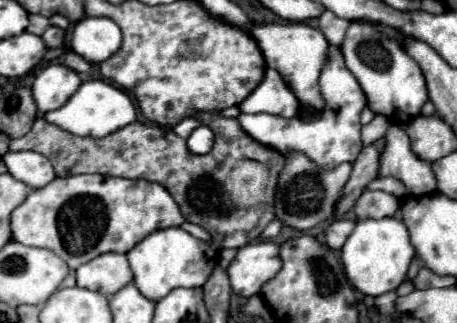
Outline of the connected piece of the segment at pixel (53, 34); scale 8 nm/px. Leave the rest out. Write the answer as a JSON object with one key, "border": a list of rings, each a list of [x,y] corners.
{"border":[[[49,26],[41,38],[43,38],[43,42],[45,42],[47,48],[61,48],[61,46],[65,46],[65,36],[67,36],[65,30]]]}

